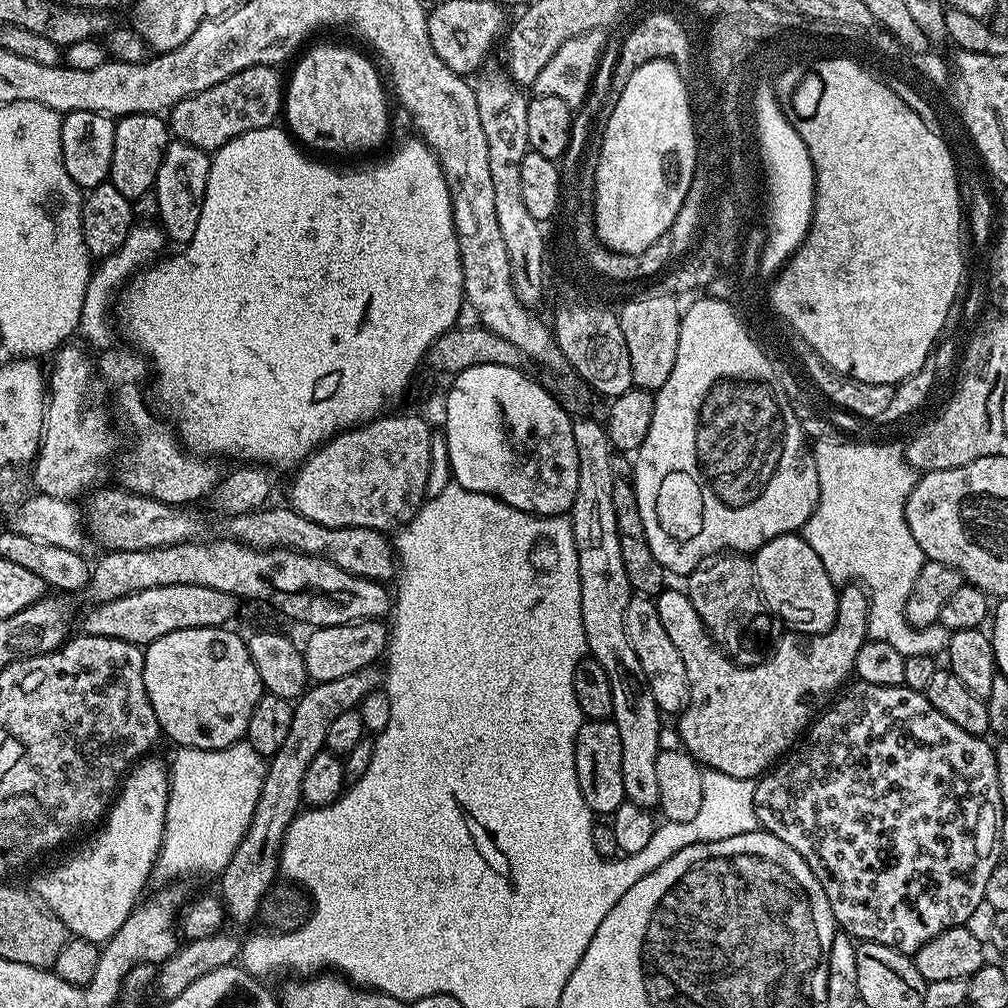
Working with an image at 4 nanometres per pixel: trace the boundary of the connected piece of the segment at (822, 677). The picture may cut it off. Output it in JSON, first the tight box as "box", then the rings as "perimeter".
{"box":[655,582,869,780],"perimeter":[[[856,582],[843,585],[838,593],[837,618],[832,629],[811,638],[800,634],[781,635],[775,641],[776,649],[769,660],[761,659],[749,664],[733,660],[720,645],[712,641],[712,635],[706,630],[702,618],[698,618],[698,610],[694,610],[687,591],[680,589],[679,592],[668,586],[655,597],[662,627],[666,629],[666,634],[670,634],[670,642],[678,646],[682,662],[686,662],[688,703],[684,711],[679,713],[678,731],[681,745],[696,759],[697,764],[708,770],[730,774],[730,778],[756,780],[801,739],[802,733],[811,725],[817,713],[845,687],[849,679],[847,676],[853,675],[858,650],[869,639],[868,593]]]}

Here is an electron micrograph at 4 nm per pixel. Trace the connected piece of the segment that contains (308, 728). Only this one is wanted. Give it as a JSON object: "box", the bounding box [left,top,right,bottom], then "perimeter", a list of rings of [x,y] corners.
{"box":[218,664,382,924],"perimeter":[[[376,664],[354,674],[345,674],[343,678],[334,678],[334,682],[313,683],[292,705],[294,718],[290,722],[290,731],[282,750],[278,750],[267,761],[268,773],[264,779],[262,794],[254,812],[254,818],[234,858],[230,860],[218,877],[220,889],[218,895],[224,901],[224,910],[229,921],[236,924],[248,924],[261,911],[269,895],[271,886],[278,880],[280,864],[280,846],[290,822],[301,811],[304,795],[304,779],[310,770],[310,762],[326,748],[326,734],[330,734],[330,722],[338,714],[353,711],[364,699],[367,692],[377,691],[382,684],[382,672]]]}

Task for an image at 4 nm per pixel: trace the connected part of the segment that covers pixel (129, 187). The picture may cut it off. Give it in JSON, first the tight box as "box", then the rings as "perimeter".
{"box":[107,112,170,200],"perimeter":[[[135,112],[121,116],[113,130],[113,156],[110,158],[107,179],[128,200],[136,200],[138,194],[146,194],[156,187],[158,170],[170,143],[170,129],[159,115],[150,112]]]}

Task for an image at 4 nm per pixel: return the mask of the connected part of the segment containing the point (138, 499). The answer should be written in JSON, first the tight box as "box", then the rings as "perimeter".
{"box":[86,486,208,552],"perimeter":[[[120,486],[115,487],[101,487],[87,497],[86,528],[93,537],[97,536],[103,549],[125,552],[161,548],[164,545],[199,540],[207,533],[204,531],[208,528],[208,520],[196,506],[167,504],[149,496],[140,496],[137,492],[127,491]]]}

